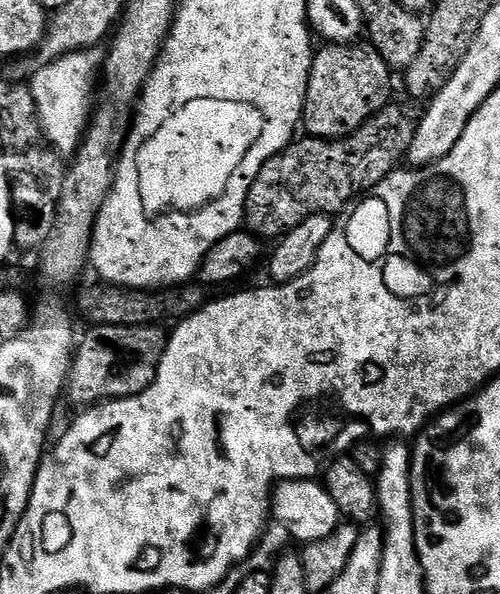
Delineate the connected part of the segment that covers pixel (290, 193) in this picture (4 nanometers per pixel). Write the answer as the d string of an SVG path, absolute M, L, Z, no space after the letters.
M389 104L348 137L324 140L320 137L306 136L306 139L300 142L293 141L283 152L267 162L253 182L249 198L249 229L262 238L276 240L296 229L308 217L320 214L336 215L335 213L340 211L348 201L352 199L355 201L360 195L369 193L399 167L398 162L400 160L402 162L407 157L407 152L413 144L416 125L414 118L412 120L410 115L404 113L395 104Z

